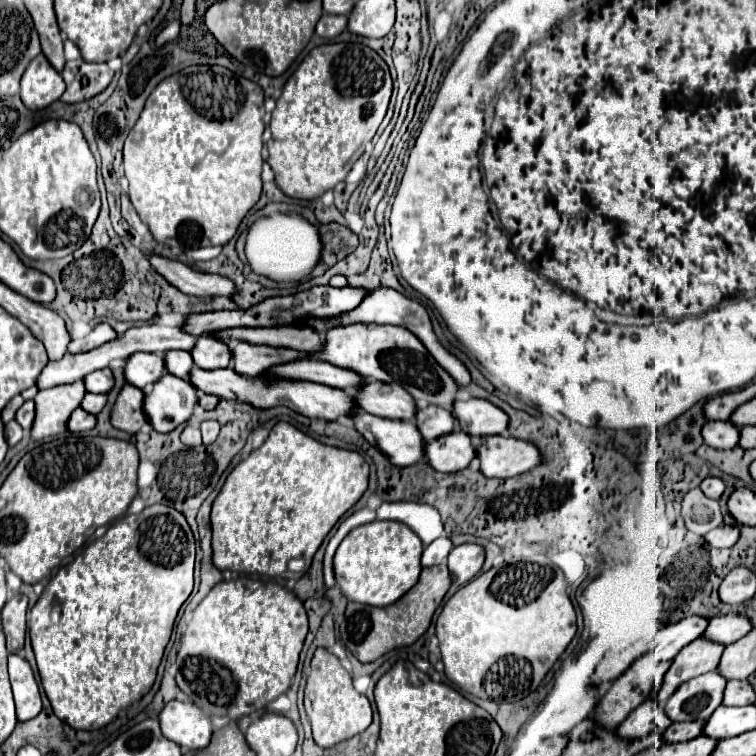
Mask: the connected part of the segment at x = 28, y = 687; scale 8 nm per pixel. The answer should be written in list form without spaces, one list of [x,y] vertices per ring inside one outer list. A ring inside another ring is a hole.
[[[10,654],[8,674],[10,674],[10,684],[12,684],[14,704],[16,704],[16,718],[20,722],[36,718],[42,710],[42,702],[40,702],[40,690],[38,690],[30,664],[22,656]]]

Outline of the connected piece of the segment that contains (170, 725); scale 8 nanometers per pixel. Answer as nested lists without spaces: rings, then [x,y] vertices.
[[[172,700],[160,712],[160,728],[164,736],[188,750],[200,750],[210,744],[212,722],[192,702]]]

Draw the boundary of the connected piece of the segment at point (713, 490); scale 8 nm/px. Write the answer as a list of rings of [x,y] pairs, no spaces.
[[[706,478],[702,484],[700,484],[700,488],[702,488],[702,492],[706,494],[706,496],[710,496],[710,498],[720,498],[722,494],[724,494],[724,490],[726,490],[726,486],[724,486],[724,482],[720,480],[720,478]]]

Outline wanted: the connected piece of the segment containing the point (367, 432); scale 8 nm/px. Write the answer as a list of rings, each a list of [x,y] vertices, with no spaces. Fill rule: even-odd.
[[[364,410],[352,416],[356,430],[394,466],[406,468],[424,458],[424,438],[412,420],[384,420]]]

